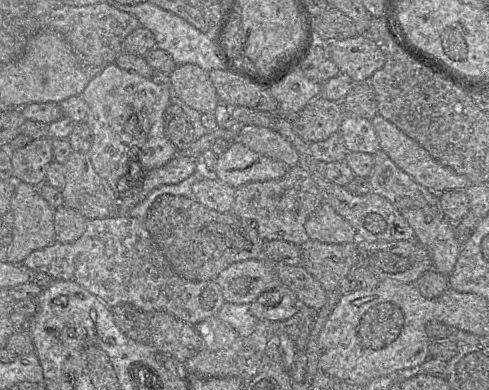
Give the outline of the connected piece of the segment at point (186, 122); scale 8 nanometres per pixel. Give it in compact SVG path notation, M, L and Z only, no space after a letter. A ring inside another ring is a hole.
M171 102L166 107L163 121L166 137L178 150L188 147L197 139L191 120L179 107L178 103Z

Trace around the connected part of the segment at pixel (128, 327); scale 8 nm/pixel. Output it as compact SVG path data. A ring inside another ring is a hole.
M124 303L111 307L116 326L130 339L152 345L150 315L140 308Z

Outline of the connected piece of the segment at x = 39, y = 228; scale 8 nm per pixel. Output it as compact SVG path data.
M23 182L15 183L9 215L13 240L8 249L7 262L22 264L31 252L47 247L55 241L54 210L41 196L38 187Z

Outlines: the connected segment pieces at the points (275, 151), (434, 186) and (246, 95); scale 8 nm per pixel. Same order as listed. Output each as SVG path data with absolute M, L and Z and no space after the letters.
M240 125L236 130L236 140L252 151L280 160L289 167L298 164L298 153L291 143L278 132L255 125Z
M377 114L371 122L379 139L380 149L418 184L435 193L442 193L449 190L465 190L471 185L466 176L458 174L453 169L437 162L419 143L407 136L395 124L381 115Z
M213 69L209 77L221 103L278 113L278 102L270 90L258 86L227 69Z

